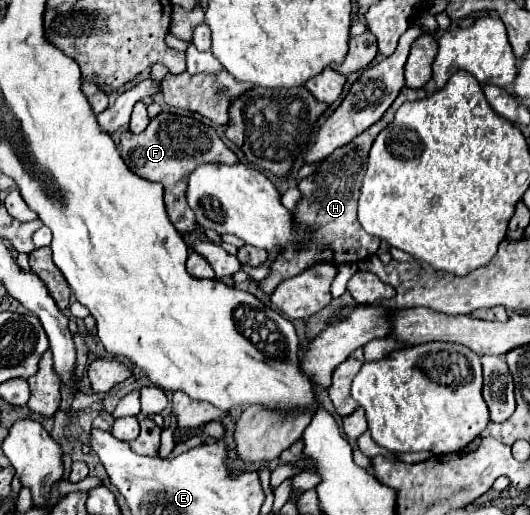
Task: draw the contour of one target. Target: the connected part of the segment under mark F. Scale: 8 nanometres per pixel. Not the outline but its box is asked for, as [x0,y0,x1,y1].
[120,112,238,234]

